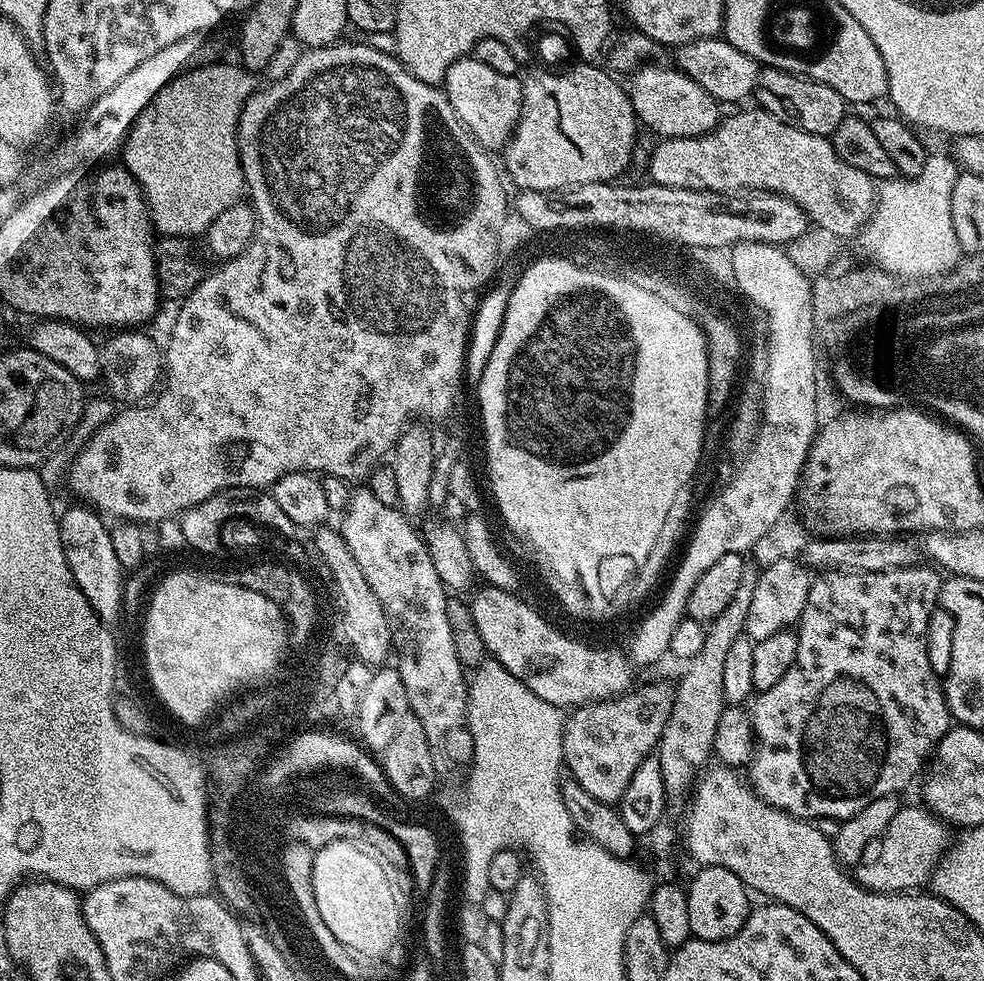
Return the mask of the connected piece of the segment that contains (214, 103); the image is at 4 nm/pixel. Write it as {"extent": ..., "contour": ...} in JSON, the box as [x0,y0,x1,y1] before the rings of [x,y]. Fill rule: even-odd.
{"extent":[122,63,254,238],"contour":[[[224,63],[192,68],[171,80],[142,110],[134,126],[128,129],[128,139],[122,149],[122,164],[140,183],[144,201],[152,213],[152,227],[160,236],[196,238],[196,235],[207,233],[214,218],[237,203],[245,191],[240,150],[236,147],[236,125],[240,123],[240,111],[252,95],[254,85],[248,81],[249,73],[243,67],[235,68]]]}

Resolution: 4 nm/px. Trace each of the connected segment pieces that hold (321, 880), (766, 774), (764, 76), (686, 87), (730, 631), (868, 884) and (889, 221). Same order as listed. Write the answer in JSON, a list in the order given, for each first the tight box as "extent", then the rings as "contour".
[{"extent":[313,840,402,956],"contour":[[[335,840],[319,849],[313,858],[313,886],[318,914],[322,914],[334,938],[365,956],[388,948],[402,930],[402,921],[385,873],[356,844]]]},{"extent":[746,567,950,822],"contour":[[[924,567],[899,568],[878,574],[822,572],[813,579],[810,594],[806,598],[806,606],[798,621],[798,654],[794,657],[794,666],[786,670],[786,675],[775,686],[770,686],[770,690],[759,693],[751,701],[754,747],[751,761],[746,768],[746,779],[756,794],[770,806],[788,812],[800,820],[820,822],[825,816],[828,820],[839,822],[858,814],[858,810],[874,802],[874,798],[900,794],[916,775],[917,777],[921,775],[926,761],[935,753],[936,743],[947,734],[950,727],[948,703],[944,697],[942,680],[939,675],[936,677],[936,672],[932,669],[932,660],[928,657],[928,623],[932,620],[932,611],[937,611],[938,608],[942,576],[935,567]]]},{"extent":[754,67,846,137],"contour":[[[765,67],[761,71],[756,80],[754,100],[760,103],[757,105],[763,111],[770,113],[774,118],[798,130],[806,130],[819,136],[831,137],[846,115],[846,102],[842,94],[838,94],[838,90],[830,90],[830,86],[822,82],[796,76],[793,72],[783,72],[780,68]]]},{"extent":[630,62,722,138],"contour":[[[649,62],[631,73],[630,95],[636,111],[636,119],[641,125],[649,127],[660,138],[694,138],[704,136],[715,130],[722,119],[721,105],[694,78],[675,66],[663,68],[657,62]]]},{"extent":[656,566,759,804],"contour":[[[746,566],[742,579],[738,582],[737,593],[730,598],[730,603],[722,610],[722,614],[709,623],[709,630],[697,654],[689,662],[679,686],[675,687],[670,718],[667,719],[656,748],[656,757],[662,766],[663,786],[671,803],[675,804],[689,795],[696,777],[713,753],[712,744],[714,734],[717,733],[718,719],[726,706],[722,694],[724,660],[727,659],[731,644],[745,633],[745,622],[749,617],[758,580],[759,571]]]},{"extent":[854,807,950,894],"contour":[[[897,807],[890,826],[886,826],[879,840],[868,847],[860,863],[855,865],[854,879],[860,887],[869,888],[872,892],[904,894],[909,890],[923,889],[920,887],[931,881],[932,871],[950,847],[949,829],[927,807],[919,807]]]},{"extent":[858,154,962,278],"contour":[[[932,154],[929,155],[926,166],[922,166],[918,176],[901,179],[899,181],[901,184],[889,183],[888,196],[877,195],[872,216],[858,233],[860,248],[869,256],[867,259],[875,267],[897,278],[905,278],[904,276],[936,278],[941,273],[952,271],[952,268],[962,259],[958,236],[954,234],[954,226],[950,222],[950,194],[954,194],[957,175],[958,165],[955,159],[945,160],[942,156]]]}]

